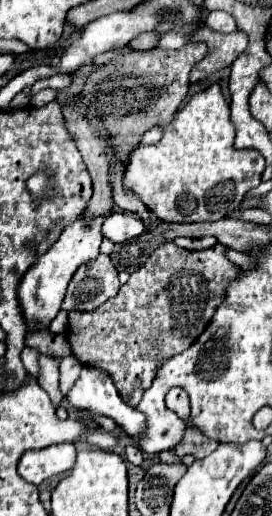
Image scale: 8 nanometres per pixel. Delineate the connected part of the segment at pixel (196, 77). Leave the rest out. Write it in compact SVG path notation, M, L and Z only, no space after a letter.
M203 27L191 37L193 41L203 41L209 53L199 61L191 71L191 83L197 83L209 77L213 71L229 67L245 49L247 49L247 35L243 31L233 31L229 35L217 33L209 27Z

